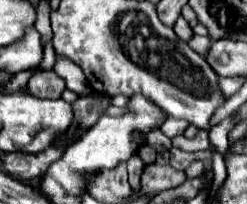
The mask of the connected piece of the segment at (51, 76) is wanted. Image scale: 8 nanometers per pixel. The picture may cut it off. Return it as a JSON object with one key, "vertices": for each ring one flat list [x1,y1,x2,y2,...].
{"vertices":[[38,70,30,80,28,80,28,92,32,96,40,98,60,98,62,92,66,90,66,82,52,70]]}

